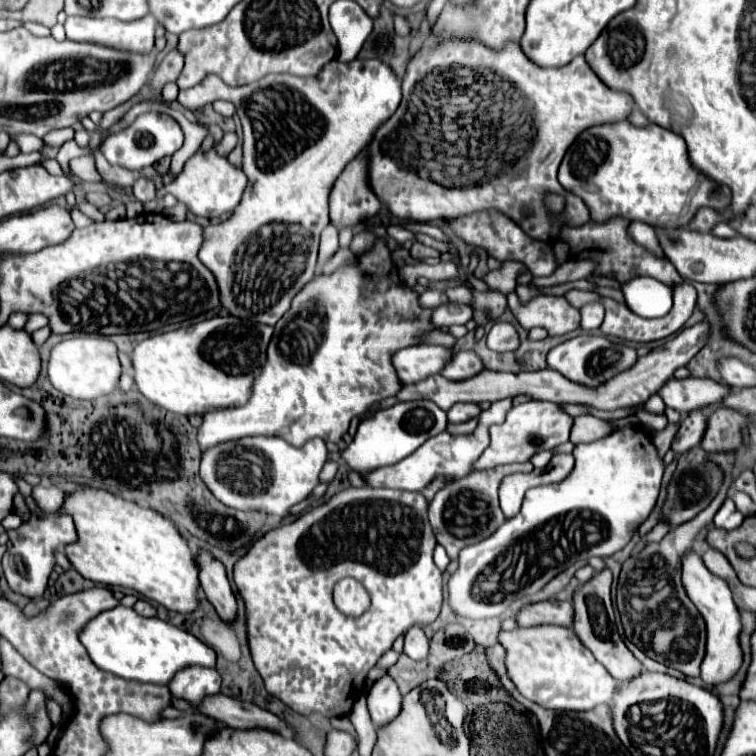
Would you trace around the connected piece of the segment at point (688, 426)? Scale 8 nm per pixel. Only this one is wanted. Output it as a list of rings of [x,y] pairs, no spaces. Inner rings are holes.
[[[700,410],[690,412],[682,420],[682,424],[680,424],[680,428],[678,428],[676,436],[674,436],[674,442],[672,442],[674,456],[680,456],[688,448],[700,444],[700,436],[704,434],[704,420],[706,420],[706,412],[700,412]]]

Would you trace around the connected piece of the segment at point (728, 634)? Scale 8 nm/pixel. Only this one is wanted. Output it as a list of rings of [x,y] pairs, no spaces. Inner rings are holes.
[[[690,552],[682,560],[682,582],[684,588],[694,602],[694,606],[700,610],[702,618],[706,620],[706,630],[708,630],[708,644],[706,644],[706,656],[700,666],[700,678],[708,686],[718,686],[722,682],[728,682],[736,676],[736,672],[742,666],[742,648],[740,648],[740,634],[742,634],[742,620],[740,612],[734,604],[732,592],[728,584],[714,576],[702,562],[700,554]]]

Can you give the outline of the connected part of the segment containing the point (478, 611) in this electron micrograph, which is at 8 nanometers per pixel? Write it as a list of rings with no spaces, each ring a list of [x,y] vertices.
[[[624,426],[622,430],[614,430],[612,434],[600,440],[588,444],[576,444],[574,452],[576,452],[576,466],[572,470],[572,476],[568,476],[568,480],[528,490],[522,510],[514,518],[506,520],[492,536],[472,546],[466,546],[460,552],[458,558],[460,566],[450,576],[448,582],[450,606],[456,614],[466,618],[502,616],[504,610],[508,610],[514,600],[540,592],[552,578],[556,578],[568,566],[578,564],[578,558],[580,560],[588,560],[592,556],[606,558],[622,550],[630,542],[634,530],[638,530],[638,526],[650,516],[660,494],[664,464],[656,454],[650,434],[644,432],[642,426]]]

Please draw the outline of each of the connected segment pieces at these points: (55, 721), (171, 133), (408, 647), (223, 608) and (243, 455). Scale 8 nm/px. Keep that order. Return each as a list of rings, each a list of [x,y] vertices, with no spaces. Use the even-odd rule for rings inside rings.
[[[54,700],[47,701],[47,711],[53,726],[59,726],[62,719],[62,709]]]
[[[150,112],[150,114],[138,116],[134,124],[130,124],[126,130],[106,138],[106,142],[102,142],[102,154],[110,164],[118,164],[128,170],[140,170],[140,168],[152,166],[164,156],[172,156],[182,146],[182,142],[184,142],[184,134],[174,118],[166,114]]]
[[[410,628],[404,640],[404,654],[412,660],[426,660],[430,654],[430,640],[426,638],[424,630]]]
[[[202,552],[198,556],[200,564],[200,582],[208,602],[216,608],[218,616],[224,622],[234,622],[238,618],[238,602],[226,578],[226,570],[222,562],[210,558],[210,554]]]
[[[248,436],[246,440],[234,440],[218,444],[202,454],[200,476],[210,492],[226,506],[236,510],[256,510],[286,518],[290,508],[320,484],[320,472],[328,458],[322,438],[312,438],[308,444],[296,448],[276,436]]]

